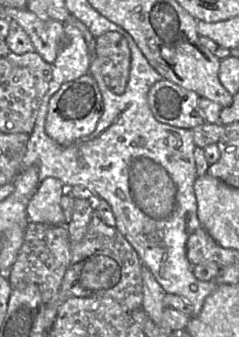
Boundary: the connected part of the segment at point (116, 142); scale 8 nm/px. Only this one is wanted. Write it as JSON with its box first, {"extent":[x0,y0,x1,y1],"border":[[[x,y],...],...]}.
{"extent":[22,23,218,317],"border":[[[64,23],[64,33],[65,44],[60,48],[52,64],[52,79],[40,105],[34,129],[29,135],[27,151],[22,160],[22,170],[36,165],[39,168],[40,182],[48,177],[54,177],[65,187],[82,186],[94,194],[95,200],[104,199],[111,206],[116,219],[116,228],[135,249],[143,265],[151,271],[166,293],[188,300],[193,306],[190,317],[196,317],[200,314],[206,298],[218,285],[214,280],[198,280],[193,274],[193,265],[186,256],[186,243],[189,236],[202,227],[197,216],[197,201],[194,193],[194,184],[198,176],[192,130],[163,124],[155,119],[149,108],[148,92],[163,77],[150,65],[134,39],[126,33],[125,39],[131,52],[131,64],[125,92],[117,95],[103,82],[103,87],[100,87],[103,113],[95,131],[67,146],[55,142],[45,131],[49,100],[62,84],[90,73],[91,62],[91,54],[80,30],[69,23]]]}

